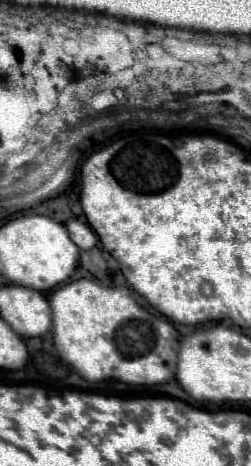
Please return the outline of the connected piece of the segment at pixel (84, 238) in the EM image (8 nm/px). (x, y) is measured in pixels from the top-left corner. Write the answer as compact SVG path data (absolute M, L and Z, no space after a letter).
M78 218L68 220L68 222L66 222L66 230L68 230L68 234L70 234L70 240L72 240L80 250L90 250L90 248L94 248L96 242L98 242L94 230L92 230L88 224L80 222Z

